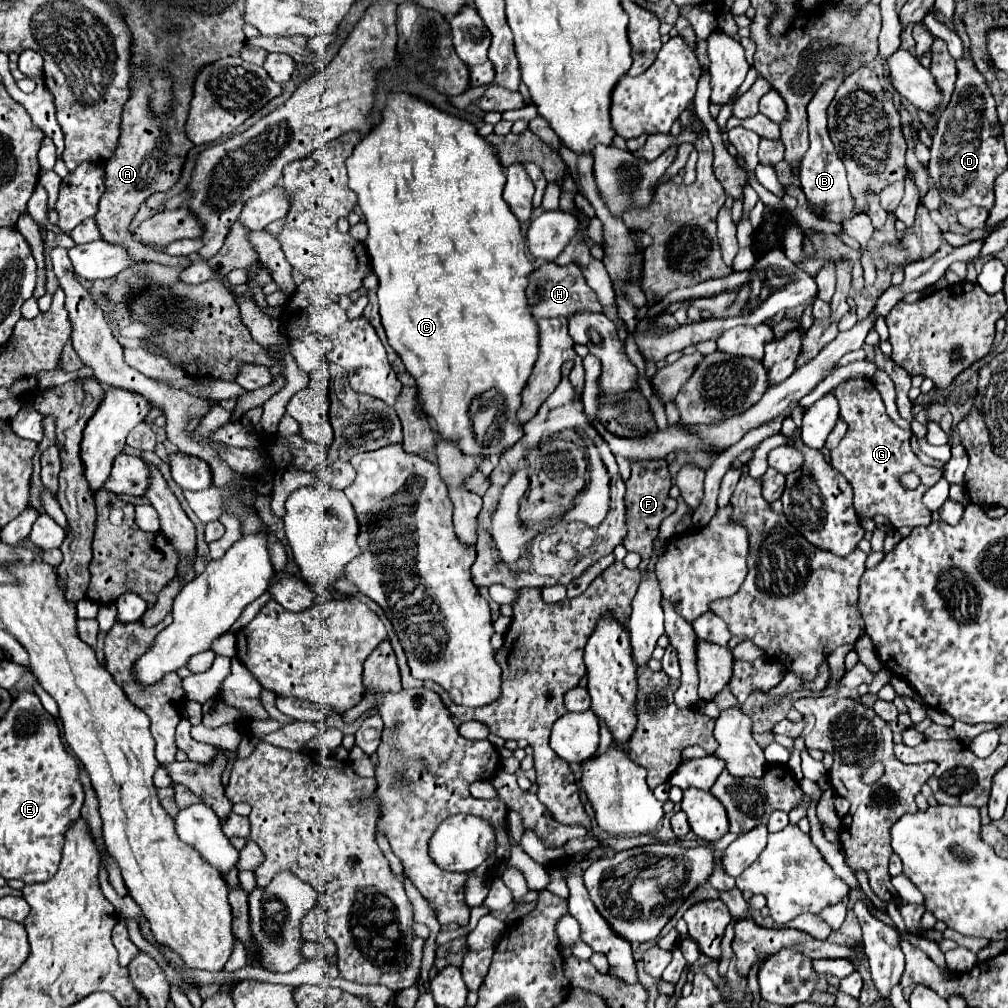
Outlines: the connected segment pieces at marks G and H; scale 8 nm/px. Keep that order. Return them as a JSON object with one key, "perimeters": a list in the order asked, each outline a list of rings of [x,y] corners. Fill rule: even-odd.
{"perimeters":[[[[870,378],[844,380],[836,388],[832,388],[830,394],[838,398],[840,418],[848,424],[844,438],[830,452],[832,466],[850,482],[854,490],[854,510],[866,518],[882,514],[894,528],[916,528],[930,524],[932,512],[924,506],[922,496],[942,478],[942,472],[918,460],[918,456],[910,448],[910,430],[900,428],[894,420],[888,418],[882,396],[874,388],[874,382]],[[906,472],[918,472],[918,476],[922,478],[922,484],[914,492],[906,492],[898,484],[898,476]]],[[[546,262],[540,268],[534,270],[530,276],[530,284],[526,288],[526,296],[530,306],[534,308],[534,318],[546,318],[546,316],[570,316],[574,312],[590,310],[590,312],[602,312],[602,304],[598,302],[592,288],[586,284],[580,268],[570,266],[558,266],[554,262]]]]}

